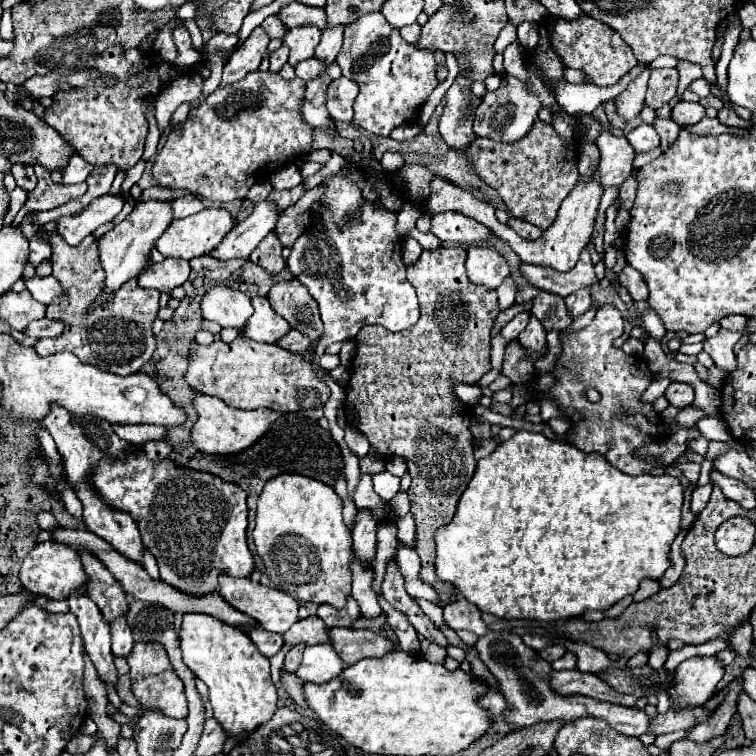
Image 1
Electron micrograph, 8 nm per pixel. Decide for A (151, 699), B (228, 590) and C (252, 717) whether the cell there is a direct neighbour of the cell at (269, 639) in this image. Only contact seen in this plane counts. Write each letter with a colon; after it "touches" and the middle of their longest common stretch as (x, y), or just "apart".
A: apart
B: touches (271, 630)
C: touches (256, 645)

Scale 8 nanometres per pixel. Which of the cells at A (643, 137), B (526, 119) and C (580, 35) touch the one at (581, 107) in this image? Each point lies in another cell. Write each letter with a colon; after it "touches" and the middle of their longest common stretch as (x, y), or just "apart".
A: apart
B: touches (555, 94)
C: touches (615, 82)

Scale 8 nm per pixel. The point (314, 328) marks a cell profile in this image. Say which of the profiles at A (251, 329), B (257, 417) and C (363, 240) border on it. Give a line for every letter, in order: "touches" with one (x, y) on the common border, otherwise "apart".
A: touches (276, 312)
B: apart
C: touches (318, 308)

